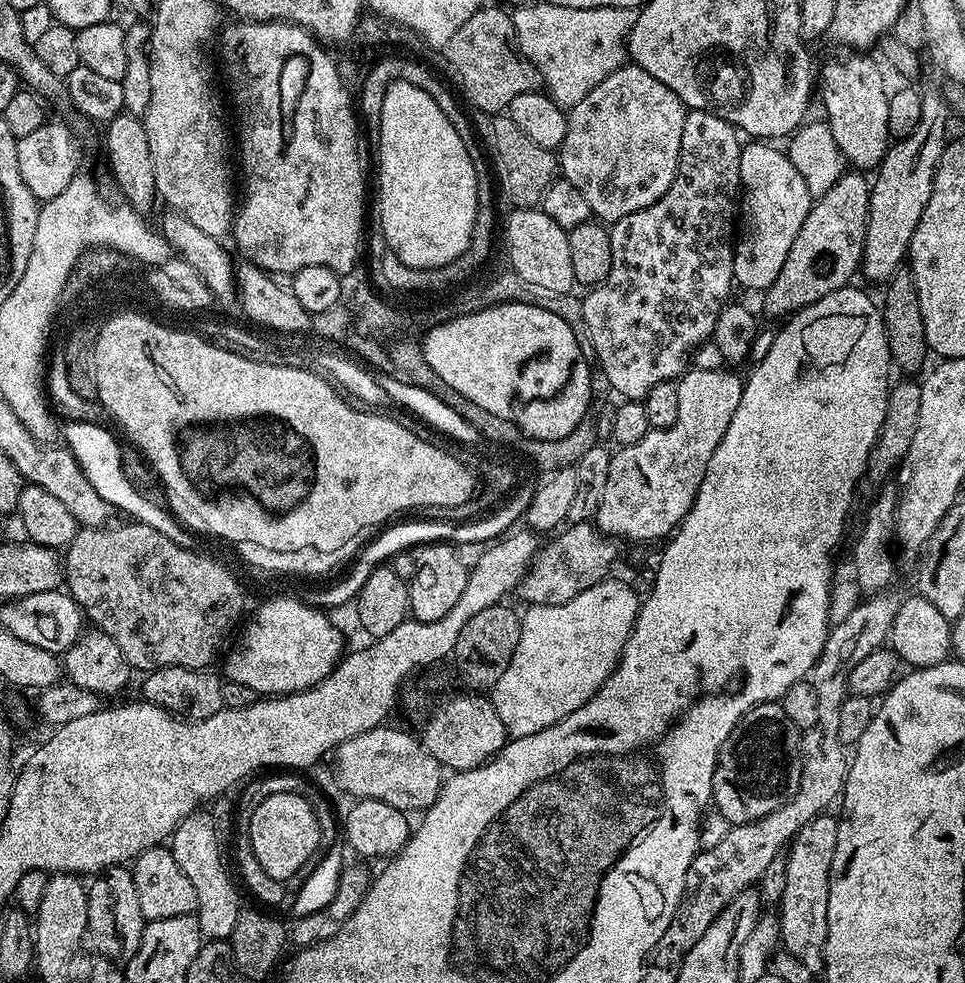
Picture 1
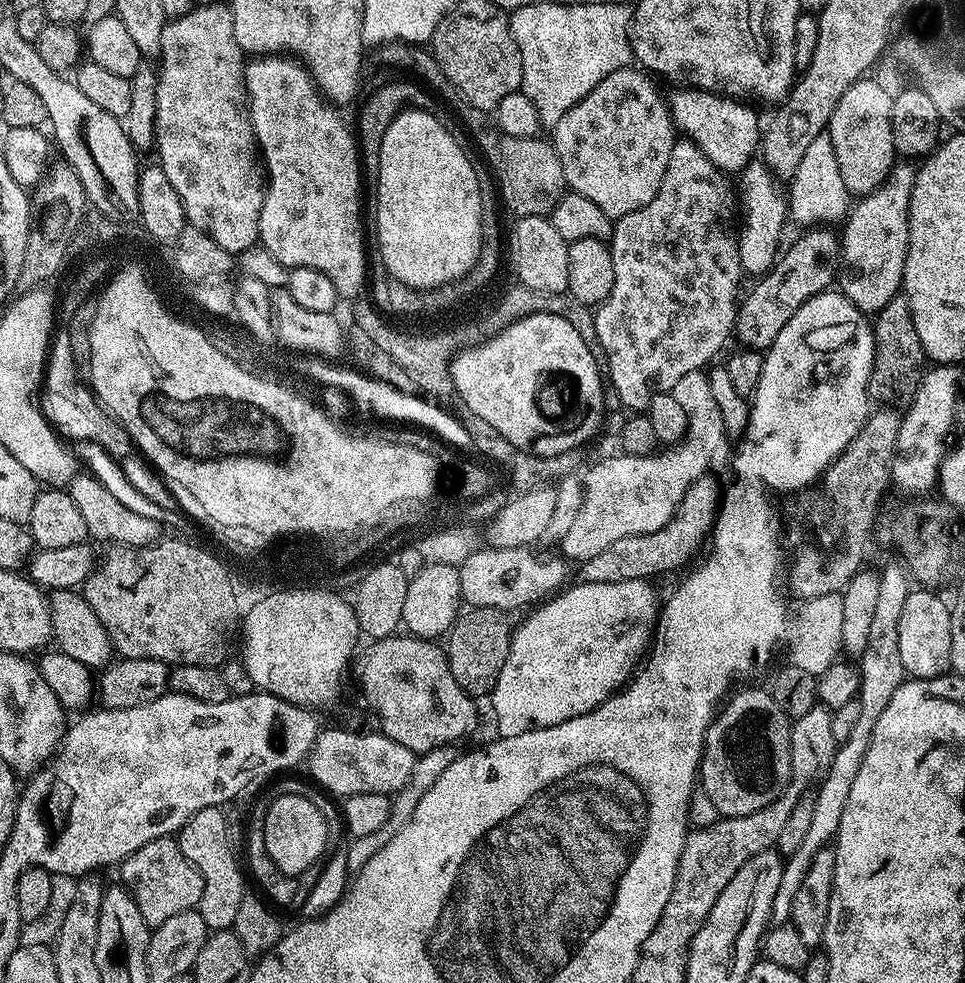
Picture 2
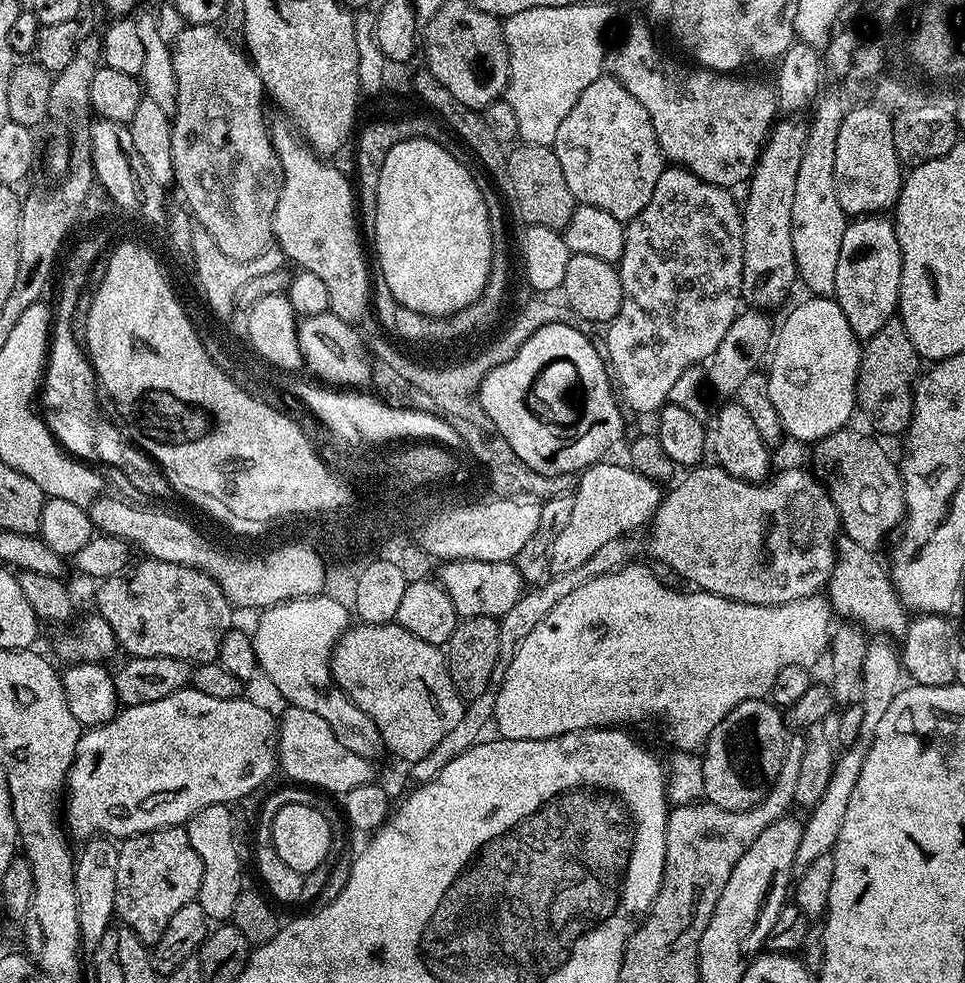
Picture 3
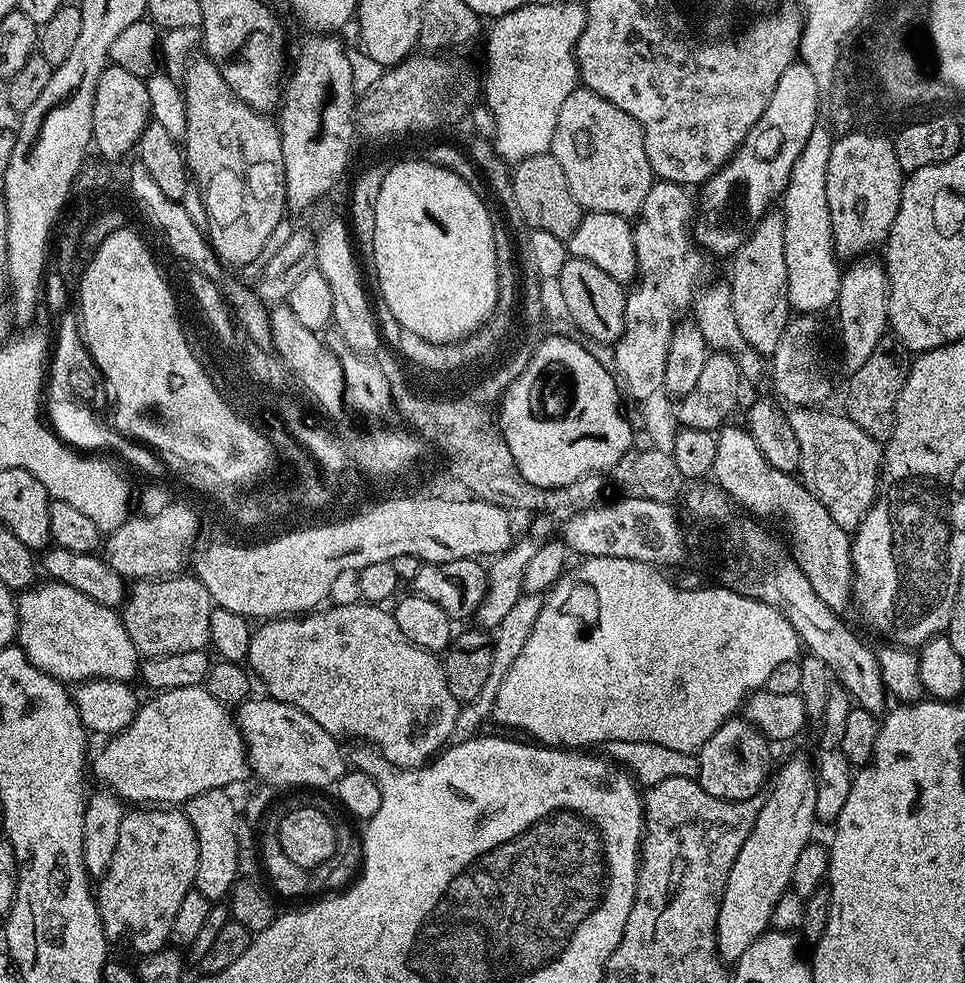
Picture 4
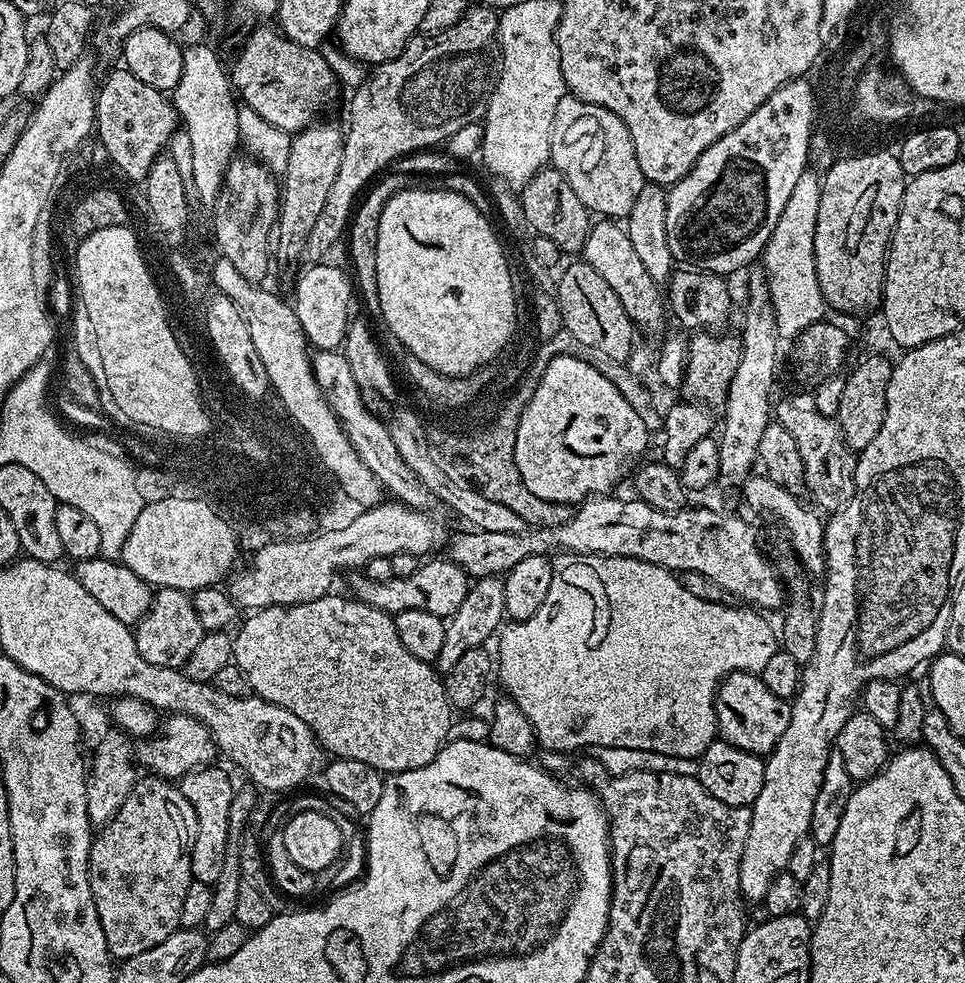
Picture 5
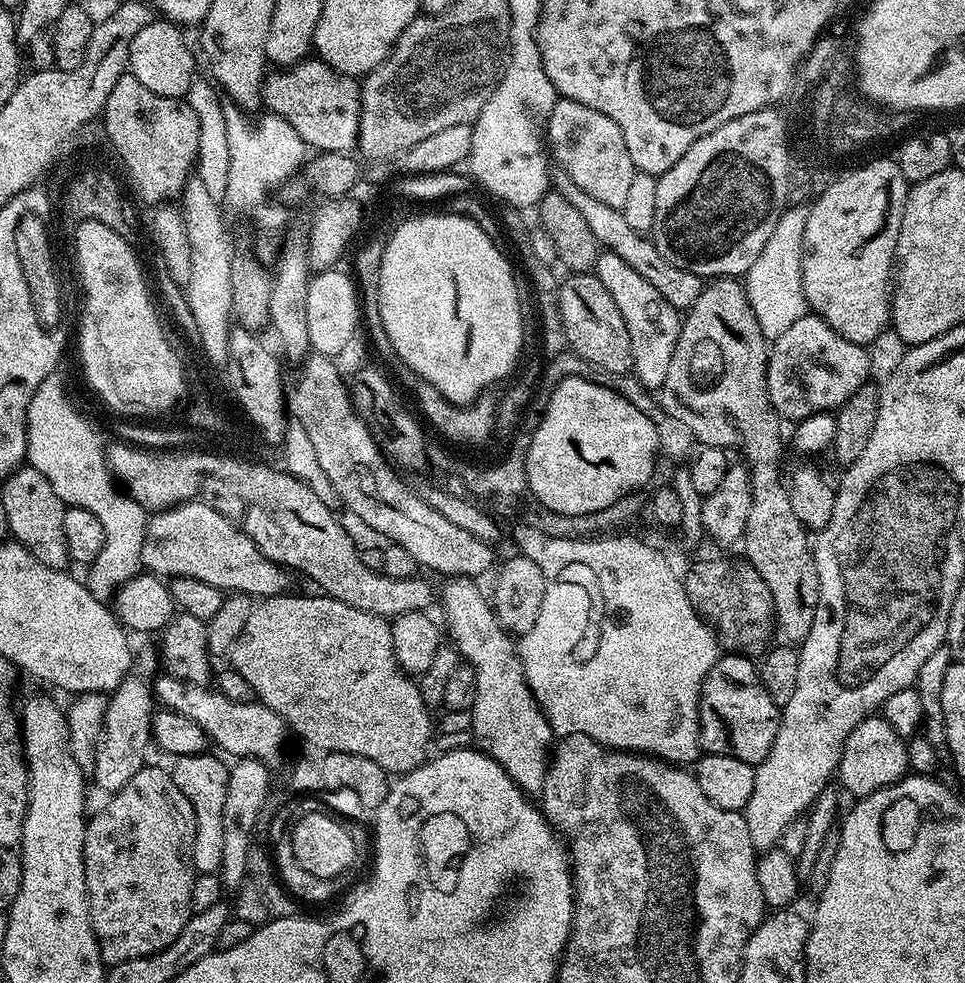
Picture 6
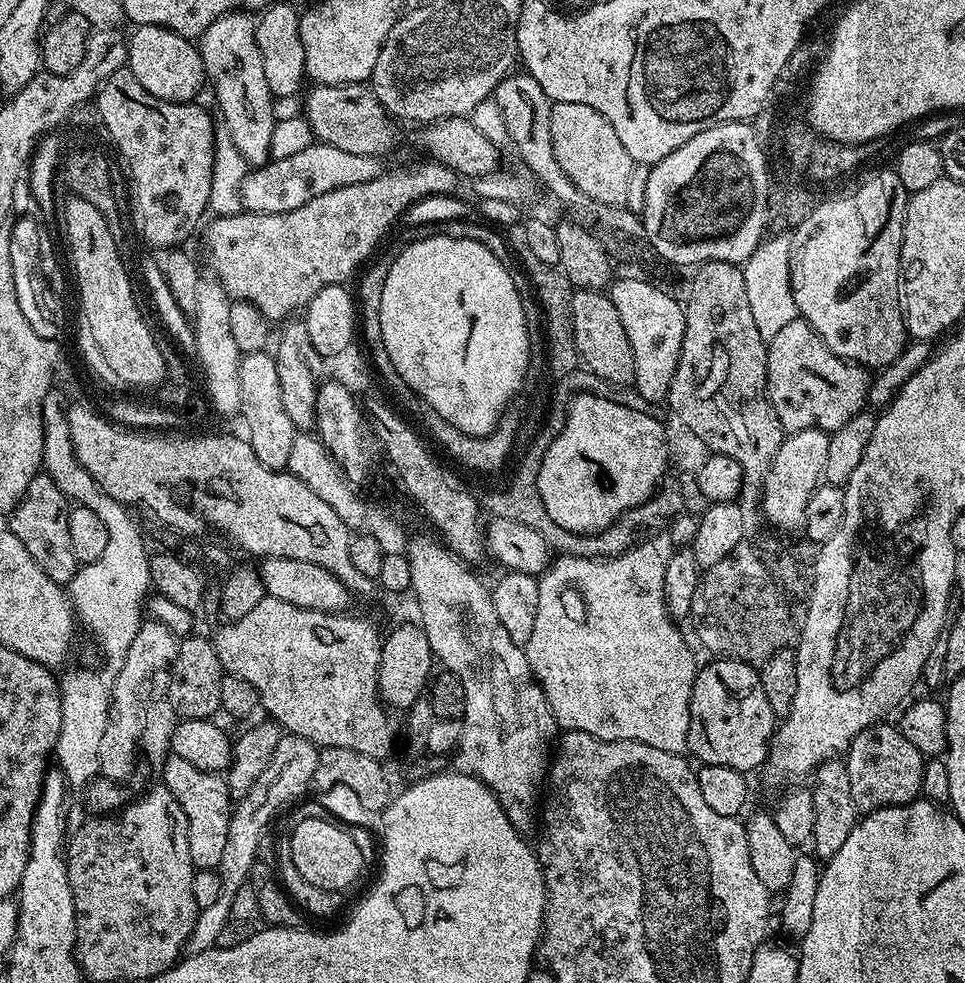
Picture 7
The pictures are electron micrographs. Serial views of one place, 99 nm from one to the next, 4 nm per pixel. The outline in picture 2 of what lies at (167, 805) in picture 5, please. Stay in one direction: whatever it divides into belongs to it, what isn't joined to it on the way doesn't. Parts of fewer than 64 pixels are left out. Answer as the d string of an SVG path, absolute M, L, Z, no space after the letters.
M172 836L146 842L146 846L134 850L134 854L120 861L118 871L124 879L121 880L123 887L132 893L149 929L162 926L162 922L166 922L166 918L174 918L174 914L196 908L202 898L202 874L198 874L186 854L182 854L179 843Z

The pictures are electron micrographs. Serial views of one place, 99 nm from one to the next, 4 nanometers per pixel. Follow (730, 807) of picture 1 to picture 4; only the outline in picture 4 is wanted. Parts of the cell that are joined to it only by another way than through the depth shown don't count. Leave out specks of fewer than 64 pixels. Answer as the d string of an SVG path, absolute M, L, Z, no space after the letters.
M733 718L727 720L721 728L714 730L706 742L699 750L700 773L698 779L702 790L706 794L714 794L714 798L723 800L749 800L752 796L761 795L760 787L764 784L764 779L768 776L768 767L772 764L772 752L768 737L763 736L758 729L752 727L752 723L743 718Z

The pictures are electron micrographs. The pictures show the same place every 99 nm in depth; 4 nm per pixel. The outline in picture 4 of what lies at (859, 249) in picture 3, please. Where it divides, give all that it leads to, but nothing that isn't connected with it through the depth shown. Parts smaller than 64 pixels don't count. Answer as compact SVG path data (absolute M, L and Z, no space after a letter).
M865 254L849 263L840 277L840 293L834 313L840 319L840 344L844 347L845 373L859 370L889 331L888 274L875 255Z

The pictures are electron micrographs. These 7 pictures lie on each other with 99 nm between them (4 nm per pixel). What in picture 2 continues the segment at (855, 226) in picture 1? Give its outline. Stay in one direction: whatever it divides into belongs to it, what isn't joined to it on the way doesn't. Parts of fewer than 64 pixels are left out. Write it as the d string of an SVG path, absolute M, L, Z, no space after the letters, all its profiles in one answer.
M816 226L805 236L800 236L792 245L783 249L771 272L765 272L756 284L739 301L736 309L735 335L744 339L743 347L748 350L766 350L778 338L782 326L798 314L798 310L810 298L829 291L837 283L840 270L842 240L831 232L831 227Z

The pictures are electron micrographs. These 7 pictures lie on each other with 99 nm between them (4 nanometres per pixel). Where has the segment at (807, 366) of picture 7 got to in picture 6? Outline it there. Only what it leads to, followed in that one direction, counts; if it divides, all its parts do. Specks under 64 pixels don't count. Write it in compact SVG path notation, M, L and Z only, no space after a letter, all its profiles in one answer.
M809 314L807 316L803 316L802 318L798 318L798 322L794 322L794 326L788 327L785 332L783 332L778 339L771 341L770 347L767 349L768 351L768 364L767 364L767 388L768 388L768 396L769 402L772 404L772 410L776 412L776 414L783 418L785 421L792 420L791 422L799 422L805 420L806 418L810 418L814 414L818 414L819 412L830 412L835 413L837 409L840 409L847 400L855 394L860 387L864 384L869 383L870 375L872 372L872 360L868 357L869 349L865 347L863 344L855 344L854 342L850 342L846 338L842 338L842 334L838 334L831 328L828 323L822 319L820 316L815 314Z

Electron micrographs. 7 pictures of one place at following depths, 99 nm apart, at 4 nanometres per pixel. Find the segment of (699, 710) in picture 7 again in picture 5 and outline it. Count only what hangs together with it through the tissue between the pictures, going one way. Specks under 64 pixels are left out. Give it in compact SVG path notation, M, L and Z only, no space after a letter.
M732 672L720 684L716 692L716 730L719 739L732 746L738 746L747 752L753 752L755 756L763 757L776 747L778 738L786 734L786 726L790 726L790 714L792 706L789 701L779 700L761 682L759 675L754 672Z

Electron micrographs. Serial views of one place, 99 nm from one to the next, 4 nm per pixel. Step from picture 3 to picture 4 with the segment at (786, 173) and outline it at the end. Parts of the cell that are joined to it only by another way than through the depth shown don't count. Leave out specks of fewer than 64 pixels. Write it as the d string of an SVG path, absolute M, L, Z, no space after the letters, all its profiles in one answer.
M783 211L765 212L748 235L748 241L731 257L730 263L734 318L738 318L738 330L742 330L742 338L746 338L748 347L761 354L771 354L788 329L790 319Z

